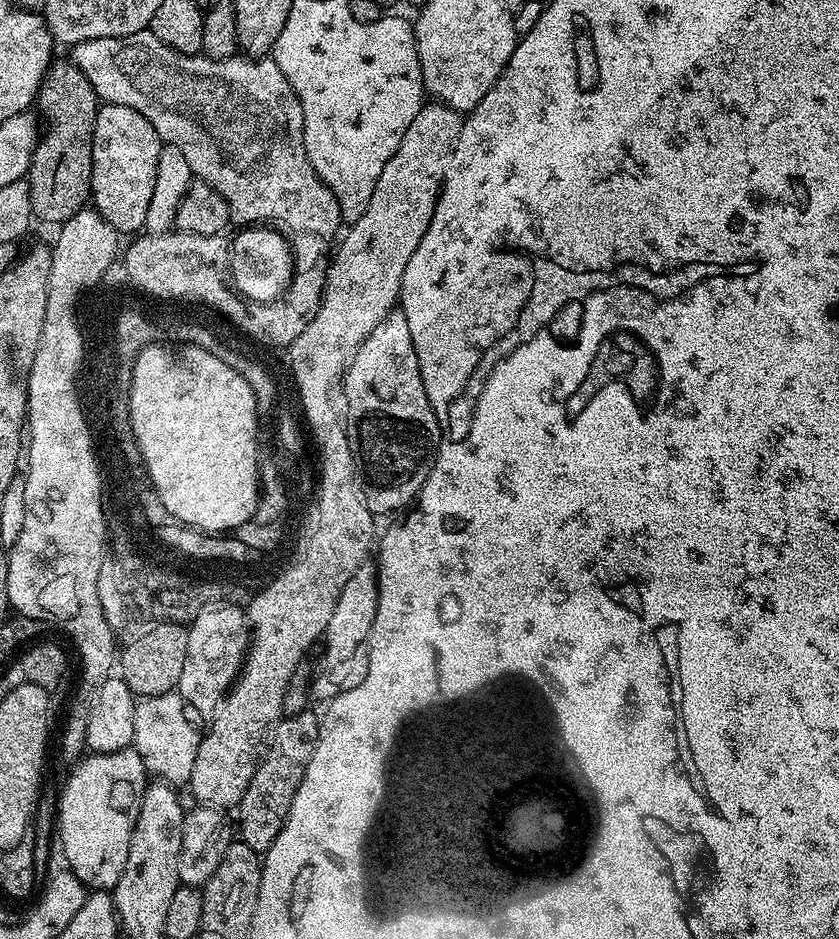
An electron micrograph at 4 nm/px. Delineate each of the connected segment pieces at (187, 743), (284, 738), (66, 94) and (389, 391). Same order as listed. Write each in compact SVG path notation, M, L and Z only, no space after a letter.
M178 692L166 695L141 697L134 714L136 752L144 760L144 770L149 777L173 786L187 785L192 778L194 758L198 758L201 733L188 721L189 711Z
M307 708L302 714L284 716L281 719L270 737L270 747L256 767L254 778L250 778L250 786L246 786L246 794L242 794L238 805L238 836L243 844L250 846L250 850L261 854L268 852L290 814L294 794L298 794L298 786L306 774L306 766L310 766L310 758L314 758L318 742L320 716L312 711L313 709Z
M57 59L40 84L38 108L48 115L48 128L46 124L46 131L28 167L28 193L32 199L33 217L59 226L78 214L92 195L92 139L98 97L71 59Z
M393 310L386 318L382 318L382 322L374 328L370 334L370 338L366 338L366 342L362 342L362 346L356 351L350 363L348 363L348 369L344 372L344 382L342 385L342 404L346 409L348 447L352 449L352 455L356 457L364 475L362 487L366 506L377 517L384 516L387 512L396 512L399 508L405 507L404 509L407 509L409 507L407 504L411 500L413 503L419 497L422 486L430 474L430 470L436 464L436 454L440 450L440 423L434 414L434 410L430 406L430 398L426 394L426 386L422 382L422 374L418 366L418 354L414 354L414 338L410 338L410 322L406 322L403 312Z

